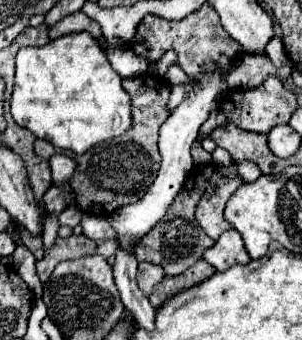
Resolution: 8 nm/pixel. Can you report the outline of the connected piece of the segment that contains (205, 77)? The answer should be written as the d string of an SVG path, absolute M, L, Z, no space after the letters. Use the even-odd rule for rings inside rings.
M213 63L205 65L205 73L201 77L185 75L185 71L179 65L171 65L165 71L163 77L167 77L171 85L181 85L181 83L185 85L185 83L197 81L199 87L195 87L195 91L177 109L173 109L171 115L167 117L167 121L161 125L159 151L163 155L163 161L161 161L161 169L159 169L159 175L153 181L153 185L147 189L147 193L137 203L125 205L125 207L121 207L117 213L113 213L109 217L109 223L117 231L117 237L121 241L121 249L125 249L127 253L133 251L133 245L135 245L137 239L141 239L145 233L149 233L149 229L153 229L153 225L157 225L165 217L169 205L173 203L173 199L181 191L181 185L185 183L185 177L189 175L189 171L193 167L193 159L191 159L189 151L191 151L193 141L197 139L197 131L199 131L201 123L207 121L209 113L219 107L219 103L221 103L221 99L223 99L223 95L227 91L227 83L221 77L221 69L217 69Z

